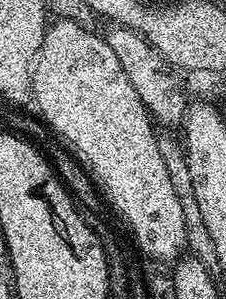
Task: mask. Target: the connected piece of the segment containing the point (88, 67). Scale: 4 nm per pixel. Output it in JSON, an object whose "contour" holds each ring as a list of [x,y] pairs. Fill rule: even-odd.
{"contour":[[[58,19],[46,28],[45,38],[33,61],[32,100],[37,100],[40,120],[46,126],[49,124],[70,145],[68,148],[75,154],[78,164],[89,174],[108,208],[113,208],[129,224],[138,247],[147,256],[154,257],[157,260],[154,262],[176,262],[186,248],[185,216],[179,207],[179,198],[171,188],[167,167],[159,155],[158,134],[153,133],[154,122],[143,107],[139,95],[135,95],[131,79],[127,79],[123,67],[119,67],[115,51],[111,51],[104,36],[96,37],[93,32],[92,28],[85,28],[79,23]]]}

